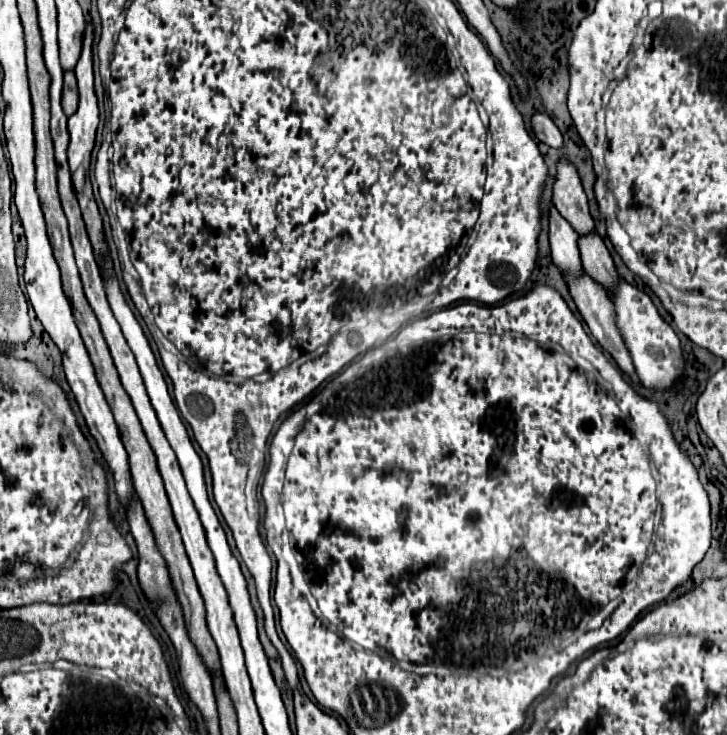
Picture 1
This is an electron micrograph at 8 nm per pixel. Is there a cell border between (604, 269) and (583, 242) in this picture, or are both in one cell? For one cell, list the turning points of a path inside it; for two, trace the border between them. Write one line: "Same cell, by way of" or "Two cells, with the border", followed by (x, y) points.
Same cell, by way of (593, 257)

